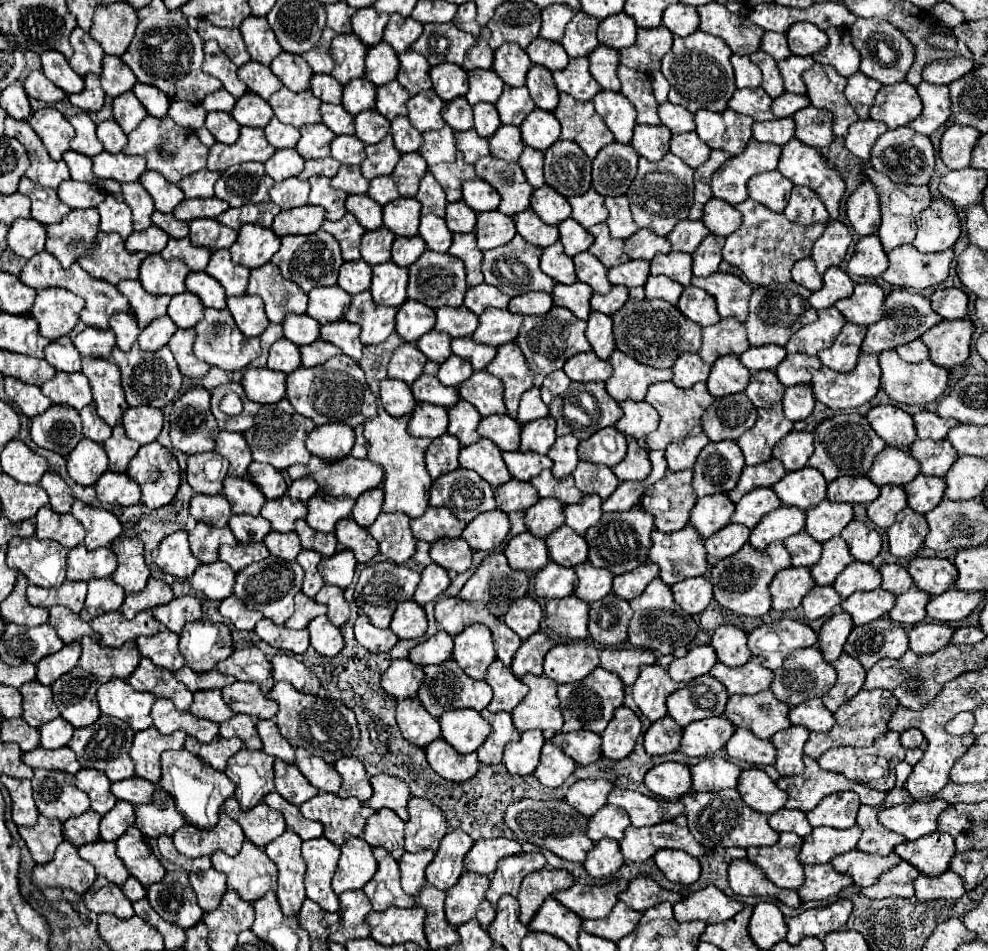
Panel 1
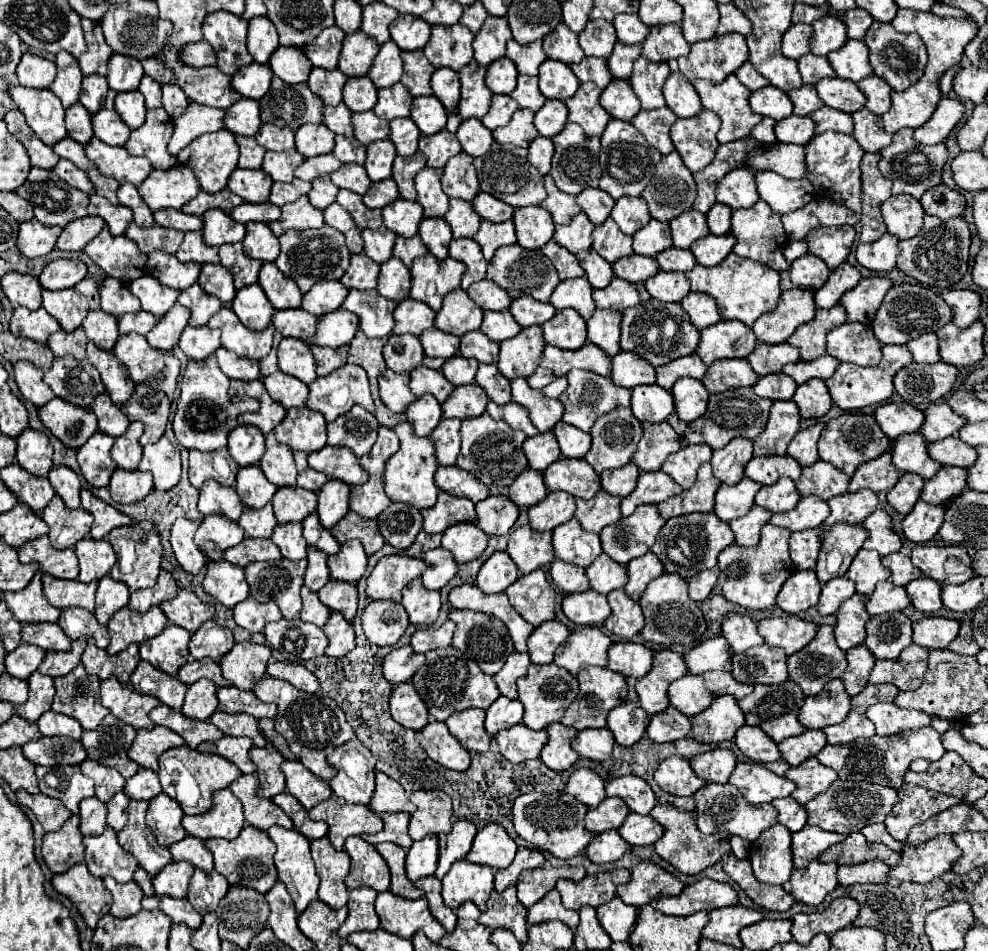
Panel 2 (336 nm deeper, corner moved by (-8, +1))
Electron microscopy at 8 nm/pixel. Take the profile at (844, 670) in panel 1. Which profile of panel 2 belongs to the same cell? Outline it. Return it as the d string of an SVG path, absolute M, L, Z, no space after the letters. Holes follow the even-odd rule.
M860 644L856 648L850 648L846 652L846 658L848 658L848 668L842 676L842 682L844 682L844 688L850 696L856 696L860 694L866 684L868 684L868 674L876 662L876 658L870 654L870 650Z

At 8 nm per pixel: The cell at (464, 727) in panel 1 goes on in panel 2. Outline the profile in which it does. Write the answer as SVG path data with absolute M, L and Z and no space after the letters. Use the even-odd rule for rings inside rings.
M468 708L456 712L446 720L450 734L468 750L468 752L486 752L490 746L490 736L484 730L484 710Z

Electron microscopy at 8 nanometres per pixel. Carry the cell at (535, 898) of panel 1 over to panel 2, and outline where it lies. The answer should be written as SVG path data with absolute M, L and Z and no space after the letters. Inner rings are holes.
M562 866L562 868L536 868L536 870L524 870L516 882L518 888L518 900L530 908L540 898L544 898L560 878L566 880L582 880L586 876L586 870L582 866Z

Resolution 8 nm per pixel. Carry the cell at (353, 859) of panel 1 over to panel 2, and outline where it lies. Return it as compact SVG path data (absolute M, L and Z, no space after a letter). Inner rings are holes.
M350 836L350 838L346 838L344 850L352 858L350 874L344 880L350 890L360 888L360 886L370 886L376 892L388 890L388 886L390 886L388 864L384 862L384 858L376 852L376 848L372 844L362 840L360 836Z

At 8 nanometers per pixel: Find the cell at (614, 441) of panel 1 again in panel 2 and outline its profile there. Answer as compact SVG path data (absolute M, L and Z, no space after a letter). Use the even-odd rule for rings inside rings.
M616 408L592 426L592 448L584 460L600 474L602 470L622 468L642 438L642 424L632 416L630 408Z

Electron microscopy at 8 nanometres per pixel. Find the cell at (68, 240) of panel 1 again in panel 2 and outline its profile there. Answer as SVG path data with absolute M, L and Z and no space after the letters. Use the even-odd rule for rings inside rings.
M86 216L78 222L70 222L66 226L56 242L56 248L60 250L82 250L104 226L104 220L98 216Z

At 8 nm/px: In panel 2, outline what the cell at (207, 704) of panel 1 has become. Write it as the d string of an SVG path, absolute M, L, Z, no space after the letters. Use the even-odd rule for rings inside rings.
M198 680L188 686L182 714L192 720L208 720L218 710L216 686L210 680Z

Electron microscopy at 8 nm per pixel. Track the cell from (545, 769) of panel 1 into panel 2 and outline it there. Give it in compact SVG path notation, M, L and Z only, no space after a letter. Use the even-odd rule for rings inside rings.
M556 722L546 728L548 732L548 744L544 746L540 760L550 768L550 770L568 770L580 756L572 750L572 740L576 736L574 728L566 728L564 724Z

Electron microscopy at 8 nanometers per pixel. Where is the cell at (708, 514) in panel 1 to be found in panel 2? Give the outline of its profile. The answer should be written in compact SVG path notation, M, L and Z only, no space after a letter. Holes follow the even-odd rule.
M742 478L734 486L722 484L716 492L716 498L714 498L714 514L722 522L730 522L738 516L744 516L752 508L754 496L760 488L762 488L762 484L758 484L750 478Z

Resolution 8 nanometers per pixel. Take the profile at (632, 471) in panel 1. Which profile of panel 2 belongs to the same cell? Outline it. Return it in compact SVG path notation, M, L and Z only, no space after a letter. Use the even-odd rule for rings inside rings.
M646 422L642 424L642 428L644 428L644 434L636 446L636 452L632 454L632 462L642 472L660 470L666 456L680 450L678 434L672 430L668 422L660 422L660 424Z

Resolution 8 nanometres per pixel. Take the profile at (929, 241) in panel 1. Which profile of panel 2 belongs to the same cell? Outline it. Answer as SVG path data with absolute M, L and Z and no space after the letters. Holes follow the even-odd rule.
M944 184L926 190L920 202L928 216L936 216L940 220L958 218L964 214L964 208L966 208L966 198L958 190L948 188Z

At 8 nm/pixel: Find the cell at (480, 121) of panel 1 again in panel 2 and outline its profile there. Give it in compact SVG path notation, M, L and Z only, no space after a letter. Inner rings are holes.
M492 96L490 110L482 118L482 124L488 130L496 130L500 126L506 126L516 110L518 110L518 106L516 106L516 102L510 96Z

